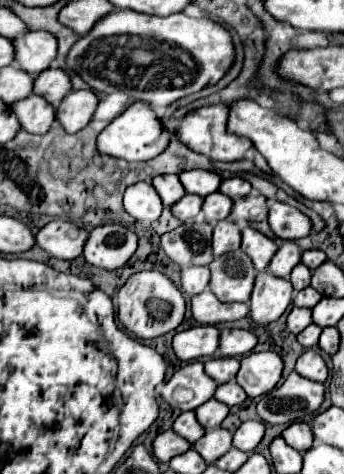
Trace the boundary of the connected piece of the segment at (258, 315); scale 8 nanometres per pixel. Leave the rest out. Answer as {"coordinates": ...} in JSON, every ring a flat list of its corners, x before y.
{"coordinates":[[258,272,252,298,250,318,258,324,270,324,278,320,292,302,292,284,270,272]]}

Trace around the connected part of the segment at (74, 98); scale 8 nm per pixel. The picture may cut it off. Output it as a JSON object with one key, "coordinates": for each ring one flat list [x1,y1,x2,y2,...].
{"coordinates":[[92,90,68,92,68,96,56,106,56,122,60,122,68,134,74,134,90,122,96,104,98,96]]}

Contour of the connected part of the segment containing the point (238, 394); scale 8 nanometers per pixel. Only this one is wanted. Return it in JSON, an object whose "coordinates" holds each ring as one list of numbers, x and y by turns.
{"coordinates":[[230,380,230,382,220,384,220,386,216,388,214,398,216,398,218,402,226,404,226,406,236,406,236,404,242,404,248,396,246,396,246,392,238,386,236,380]]}

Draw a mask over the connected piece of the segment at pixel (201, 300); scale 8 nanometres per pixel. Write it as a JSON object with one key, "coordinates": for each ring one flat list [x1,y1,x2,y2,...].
{"coordinates":[[204,290,192,296,192,316,200,324,220,324,220,322,234,322,248,316,248,304,220,302,210,290]]}

